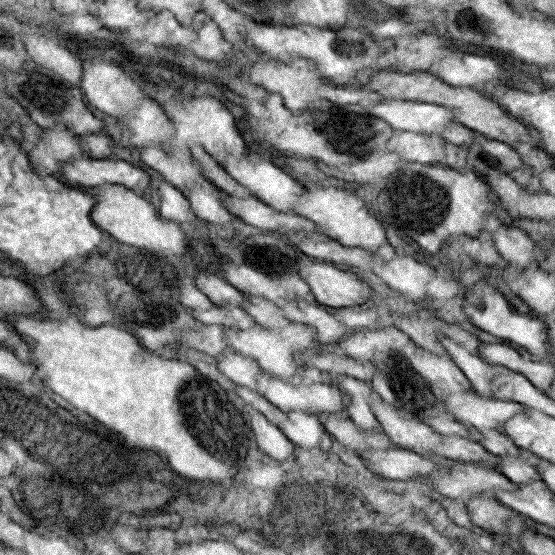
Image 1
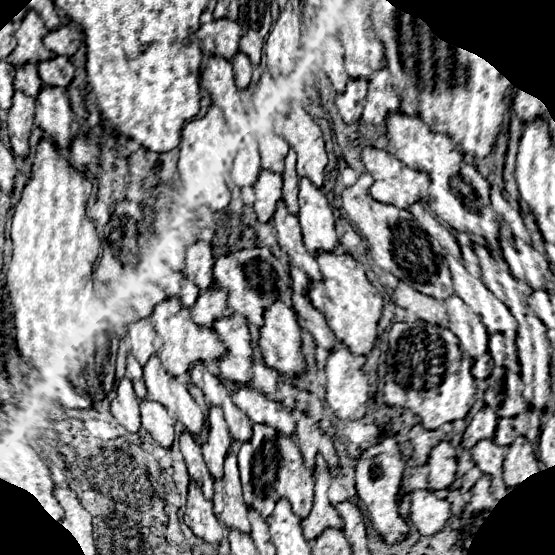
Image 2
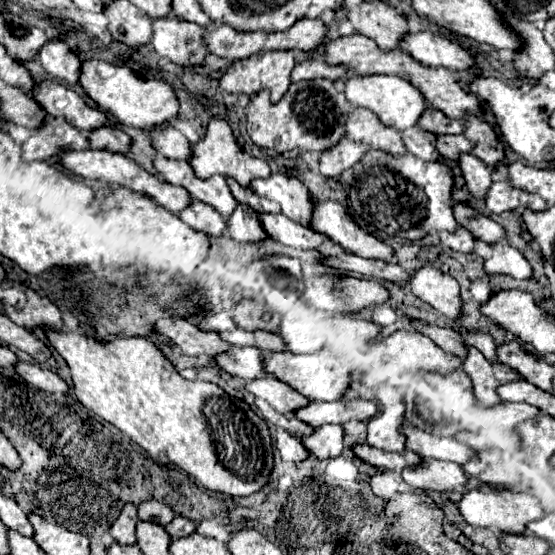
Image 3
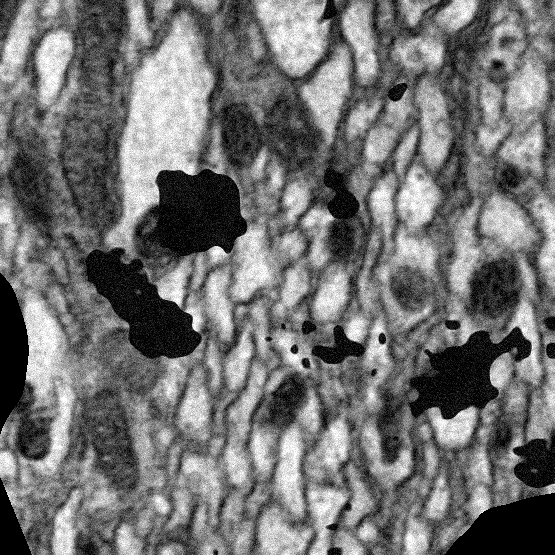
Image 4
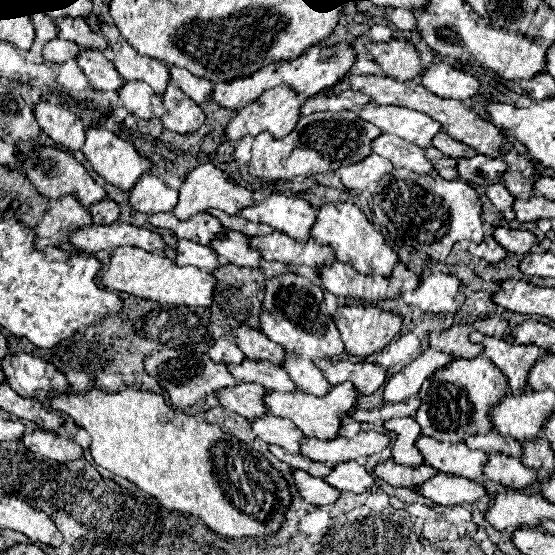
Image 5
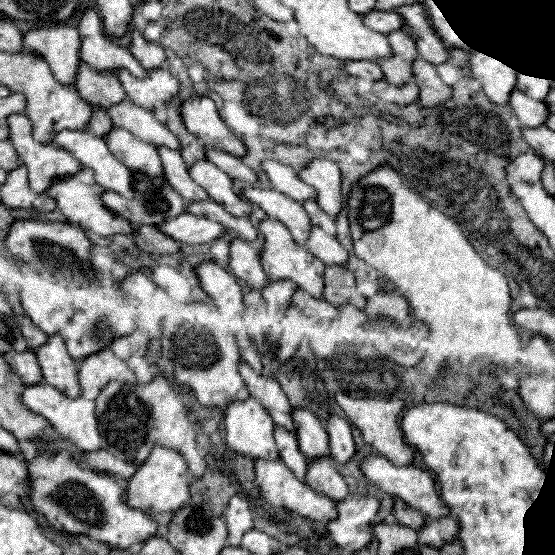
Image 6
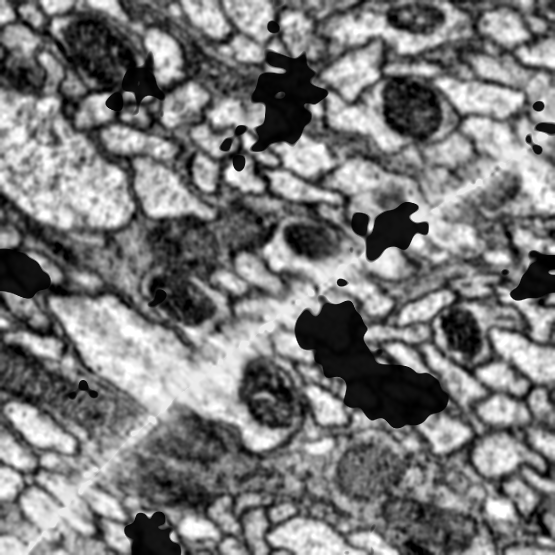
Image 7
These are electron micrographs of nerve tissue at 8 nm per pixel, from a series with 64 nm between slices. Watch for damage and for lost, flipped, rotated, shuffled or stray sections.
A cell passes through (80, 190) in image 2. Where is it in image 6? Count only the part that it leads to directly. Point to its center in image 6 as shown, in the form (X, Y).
(467, 301)

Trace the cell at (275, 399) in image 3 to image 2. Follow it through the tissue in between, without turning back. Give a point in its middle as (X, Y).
(145, 343)

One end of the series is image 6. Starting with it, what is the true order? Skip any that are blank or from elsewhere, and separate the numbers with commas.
6, 4, 7, 2, 1, 5, 3

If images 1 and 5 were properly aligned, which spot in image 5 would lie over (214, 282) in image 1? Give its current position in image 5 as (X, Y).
(245, 328)

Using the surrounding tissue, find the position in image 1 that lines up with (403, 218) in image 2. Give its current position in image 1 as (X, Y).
(326, 112)

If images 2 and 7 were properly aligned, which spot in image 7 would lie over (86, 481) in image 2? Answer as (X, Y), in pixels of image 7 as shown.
(351, 505)

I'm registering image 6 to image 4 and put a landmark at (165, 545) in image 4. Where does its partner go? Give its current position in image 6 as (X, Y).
(124, 9)

